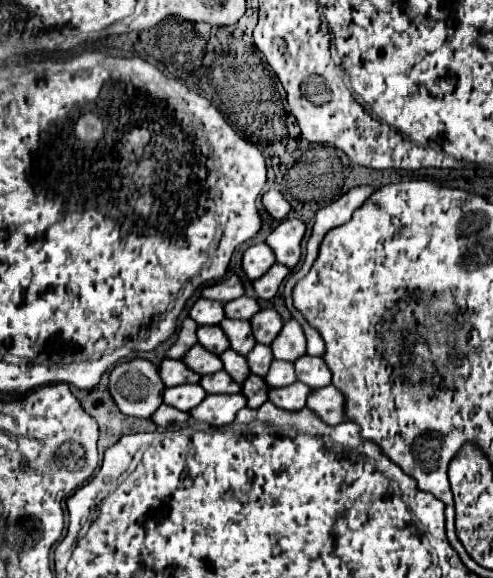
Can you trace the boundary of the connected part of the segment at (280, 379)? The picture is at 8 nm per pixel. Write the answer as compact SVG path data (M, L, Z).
M273 360L271 364L271 370L269 374L265 376L265 382L271 386L271 388L283 388L283 386L289 386L297 380L295 376L295 366L293 362L283 362L283 360Z

